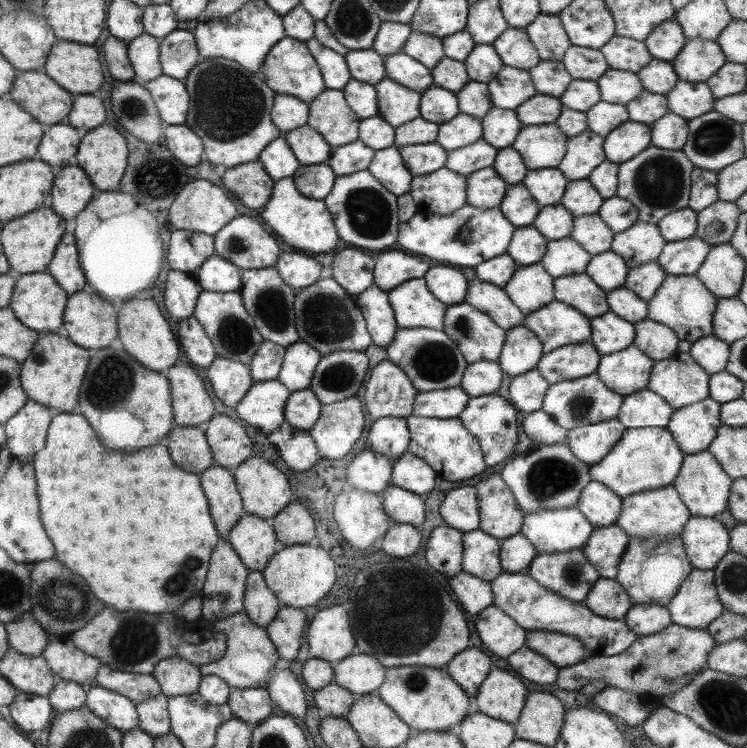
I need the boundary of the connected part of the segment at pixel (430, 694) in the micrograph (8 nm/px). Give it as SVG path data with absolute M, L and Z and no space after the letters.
M426 666L386 668L383 682L375 694L412 731L449 731L467 714L469 697L444 669Z

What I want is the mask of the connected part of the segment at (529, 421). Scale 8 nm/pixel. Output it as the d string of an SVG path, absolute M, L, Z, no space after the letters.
M541 410L527 413L521 421L521 428L533 446L565 442L567 436L567 431Z

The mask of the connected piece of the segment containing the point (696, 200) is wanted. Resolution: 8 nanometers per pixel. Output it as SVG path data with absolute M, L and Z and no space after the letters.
M694 167L690 174L690 195L687 208L698 213L718 200L716 173L716 171Z

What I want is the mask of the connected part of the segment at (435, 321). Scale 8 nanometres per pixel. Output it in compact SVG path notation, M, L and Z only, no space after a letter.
M424 278L407 280L387 293L388 302L399 328L431 328L442 331L447 305L435 300Z

